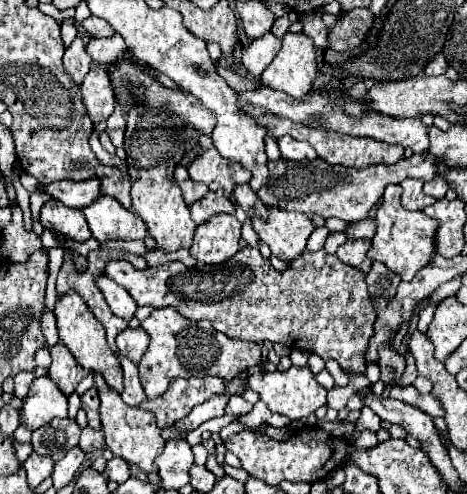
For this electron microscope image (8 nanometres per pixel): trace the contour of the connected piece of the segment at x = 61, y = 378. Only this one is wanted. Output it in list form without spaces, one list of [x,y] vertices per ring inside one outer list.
[[[61,342],[51,346],[49,352],[53,358],[53,362],[49,366],[49,378],[59,386],[59,390],[63,394],[69,396],[77,388],[77,384],[85,378],[87,372],[75,362],[73,354]]]

